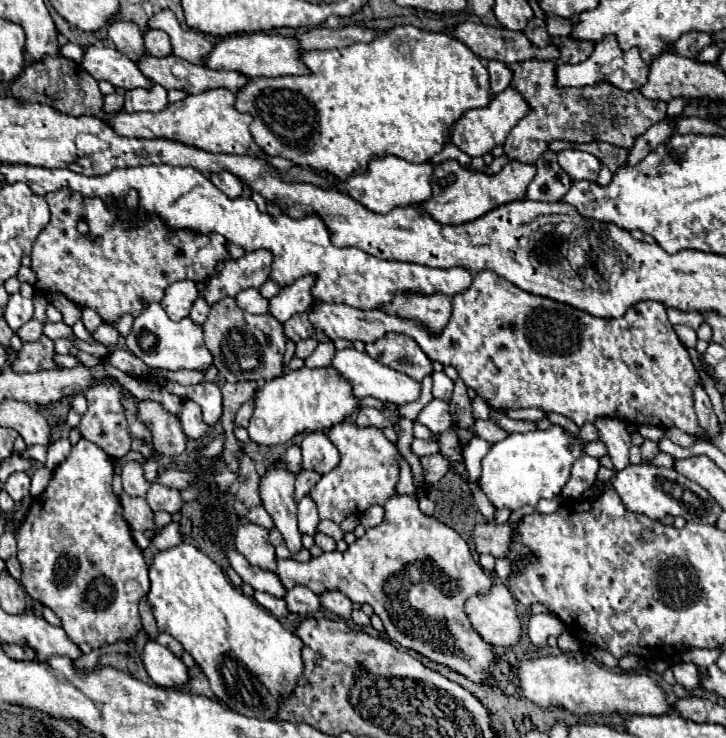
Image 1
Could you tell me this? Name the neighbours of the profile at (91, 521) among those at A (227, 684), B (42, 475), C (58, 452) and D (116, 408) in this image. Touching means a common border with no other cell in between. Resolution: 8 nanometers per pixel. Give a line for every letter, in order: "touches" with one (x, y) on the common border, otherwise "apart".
A: touches (148, 579)
B: touches (46, 487)
C: touches (65, 459)
D: touches (99, 447)

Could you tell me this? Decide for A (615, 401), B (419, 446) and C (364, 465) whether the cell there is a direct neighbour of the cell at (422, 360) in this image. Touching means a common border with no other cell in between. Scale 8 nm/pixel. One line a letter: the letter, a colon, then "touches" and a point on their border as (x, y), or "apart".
A: touches (405, 335)
B: apart
C: apart

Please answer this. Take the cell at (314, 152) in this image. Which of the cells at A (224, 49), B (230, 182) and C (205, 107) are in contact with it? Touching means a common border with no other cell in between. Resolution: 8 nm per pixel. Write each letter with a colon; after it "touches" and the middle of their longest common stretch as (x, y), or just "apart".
A: touches (287, 74)
B: apart
C: touches (244, 112)

